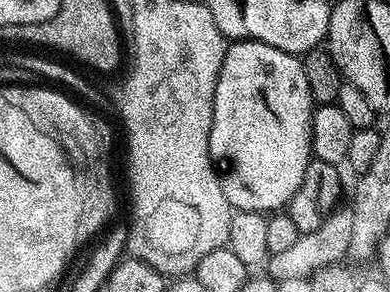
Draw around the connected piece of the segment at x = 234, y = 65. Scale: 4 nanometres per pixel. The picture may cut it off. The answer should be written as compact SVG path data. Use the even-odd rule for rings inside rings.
M231 40L226 46L224 63L220 67L220 75L216 79L214 92L214 110L212 111L212 131L210 132L210 158L214 160L214 168L218 171L218 178L222 184L224 195L228 199L231 209L237 211L256 211L269 214L271 211L282 211L289 206L292 195L296 195L296 187L304 180L304 171L308 171L308 163L312 159L310 151L310 132L312 131L312 115L316 106L312 95L308 91L308 79L304 76L301 60L293 53L285 53L276 47L268 47L268 43L259 41Z

